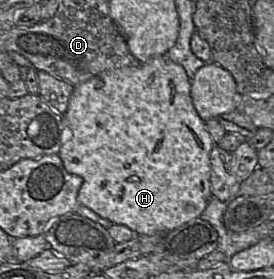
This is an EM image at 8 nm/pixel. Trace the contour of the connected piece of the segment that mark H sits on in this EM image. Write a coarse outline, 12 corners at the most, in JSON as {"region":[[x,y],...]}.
{"region":[[165,55],[74,87],[77,200],[138,235],[200,217],[213,140]]}

